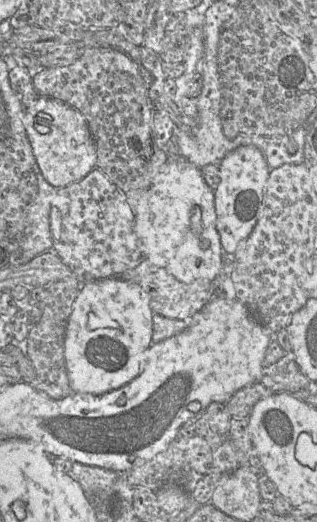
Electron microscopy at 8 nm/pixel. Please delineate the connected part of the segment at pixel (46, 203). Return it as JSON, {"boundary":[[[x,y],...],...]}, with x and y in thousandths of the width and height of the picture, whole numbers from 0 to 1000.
{"boundary":[[[110,308],[107,330],[120,345],[120,372],[95,404],[95,431],[66,450],[66,494],[57,508],[95,502],[114,490],[164,481],[167,458],[161,446],[164,389],[183,370],[183,360],[164,356],[132,333]]]}

